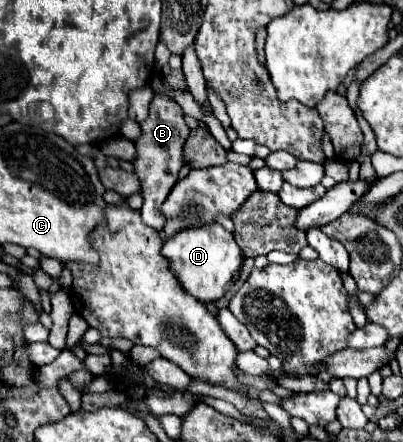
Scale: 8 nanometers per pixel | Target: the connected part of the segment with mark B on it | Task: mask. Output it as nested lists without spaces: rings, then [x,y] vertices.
[[[154,94],[154,100],[150,104],[150,116],[140,124],[140,128],[142,128],[142,136],[136,140],[138,156],[134,160],[136,174],[142,182],[142,196],[144,196],[144,206],[140,214],[146,226],[154,228],[156,232],[162,232],[166,224],[166,216],[162,214],[162,204],[178,180],[178,170],[182,168],[182,146],[190,130],[184,124],[182,108],[164,94]]]

